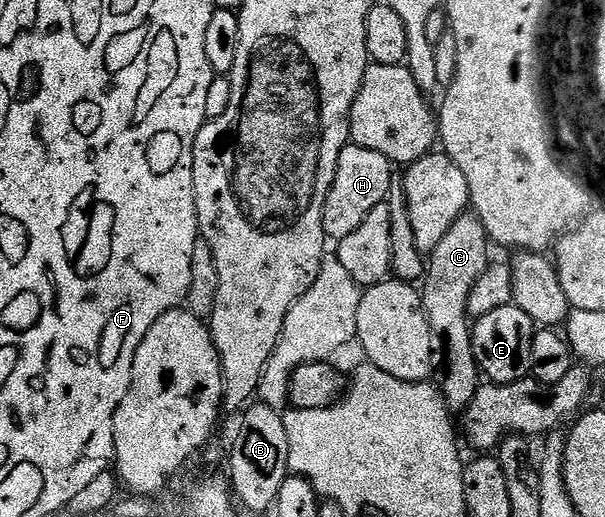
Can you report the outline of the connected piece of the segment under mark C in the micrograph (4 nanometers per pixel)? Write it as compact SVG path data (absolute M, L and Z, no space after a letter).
M465 213L453 221L449 233L445 233L437 249L431 251L421 280L423 312L429 321L433 382L443 395L447 408L453 413L462 413L469 401L473 401L481 385L481 372L471 344L472 324L469 322L467 306L473 285L477 285L481 273L485 273L492 262L491 250L493 244L487 238L485 225L481 225L474 213Z

